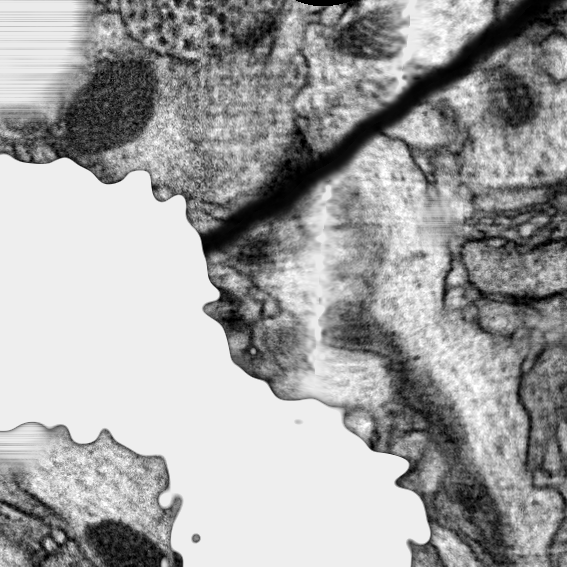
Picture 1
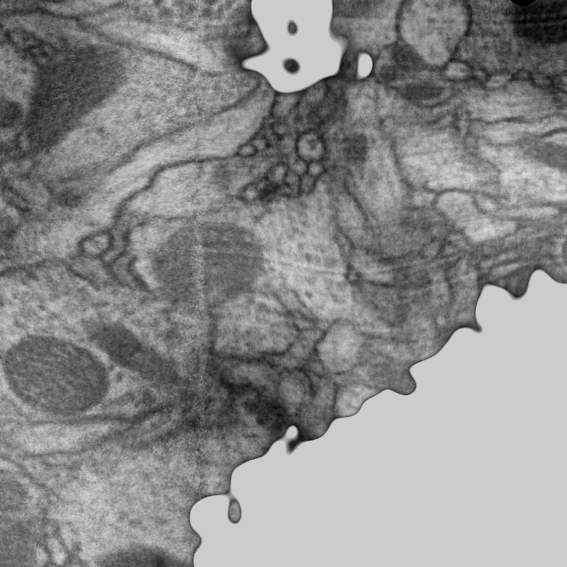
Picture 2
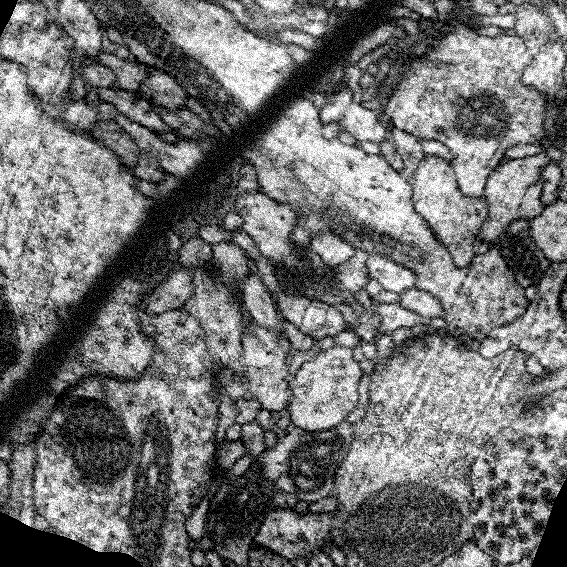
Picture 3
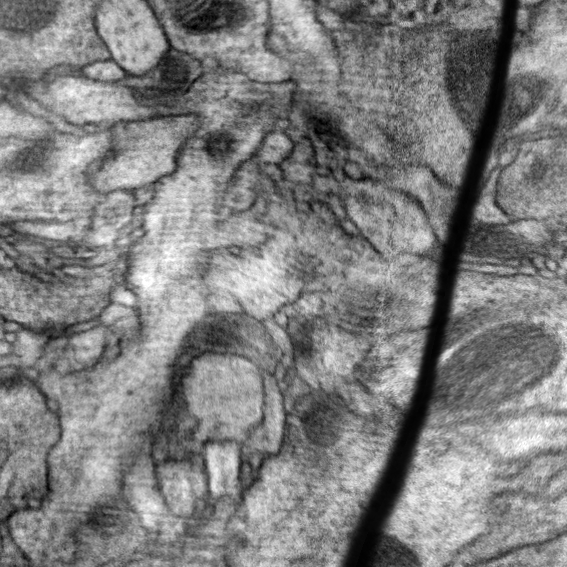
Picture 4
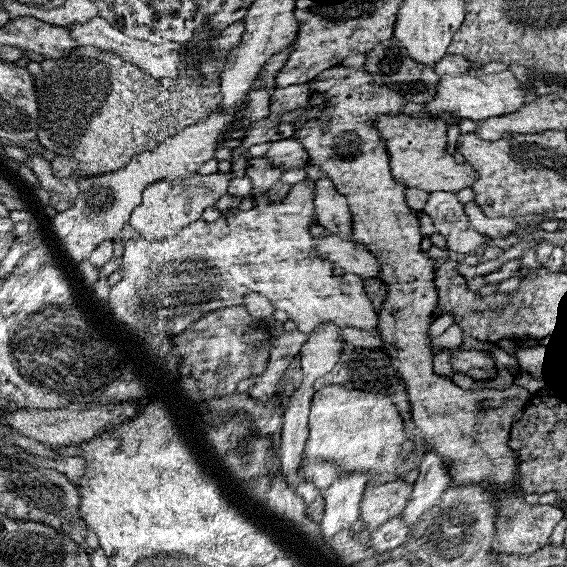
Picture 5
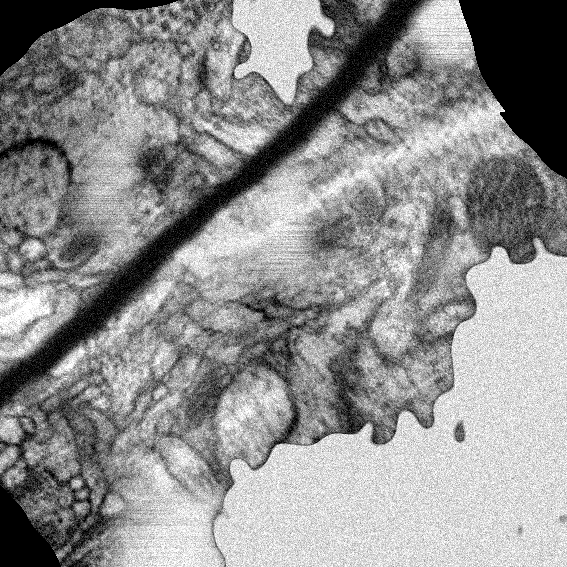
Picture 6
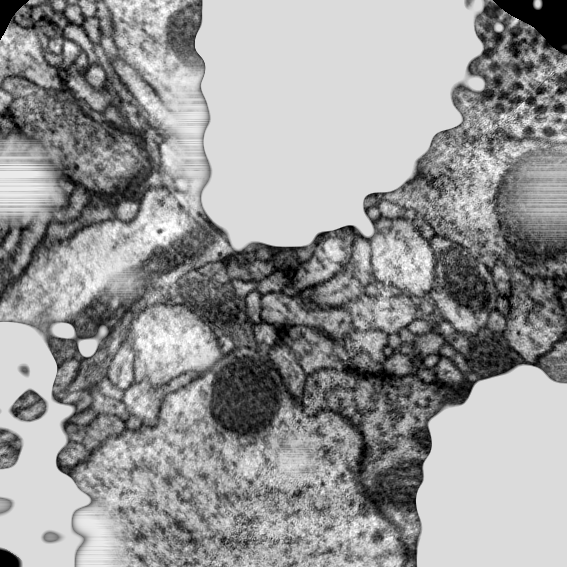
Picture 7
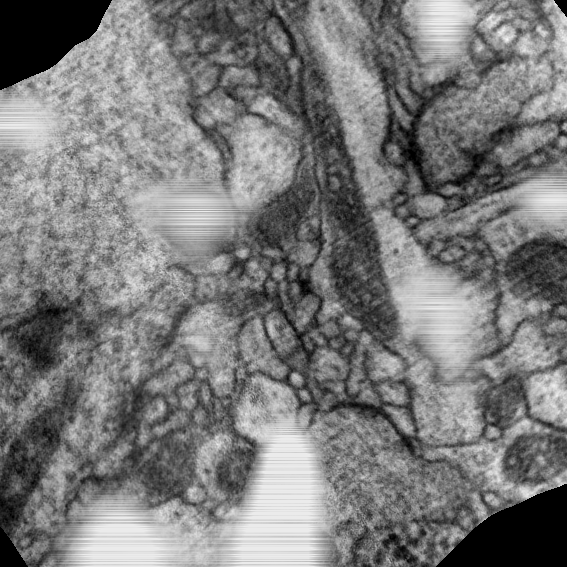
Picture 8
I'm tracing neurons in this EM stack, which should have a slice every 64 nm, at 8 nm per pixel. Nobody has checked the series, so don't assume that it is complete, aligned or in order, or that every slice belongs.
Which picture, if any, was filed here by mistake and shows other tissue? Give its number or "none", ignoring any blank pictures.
none

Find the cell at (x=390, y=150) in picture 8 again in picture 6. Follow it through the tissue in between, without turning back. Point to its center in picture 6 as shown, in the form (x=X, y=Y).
(x=166, y=425)

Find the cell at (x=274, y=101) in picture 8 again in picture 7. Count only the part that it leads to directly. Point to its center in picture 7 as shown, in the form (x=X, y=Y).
(x=119, y=370)

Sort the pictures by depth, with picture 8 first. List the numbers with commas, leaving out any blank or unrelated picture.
8, 7, 3, 1, 4, 5, 2, 6

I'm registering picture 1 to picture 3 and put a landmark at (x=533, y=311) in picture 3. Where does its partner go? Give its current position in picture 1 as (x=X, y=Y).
(x=347, y=77)

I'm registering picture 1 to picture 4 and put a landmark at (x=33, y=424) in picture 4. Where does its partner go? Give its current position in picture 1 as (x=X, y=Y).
(x=545, y=385)

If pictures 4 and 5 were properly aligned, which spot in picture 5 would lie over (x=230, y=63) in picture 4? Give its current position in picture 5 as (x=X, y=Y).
(x=333, y=57)

